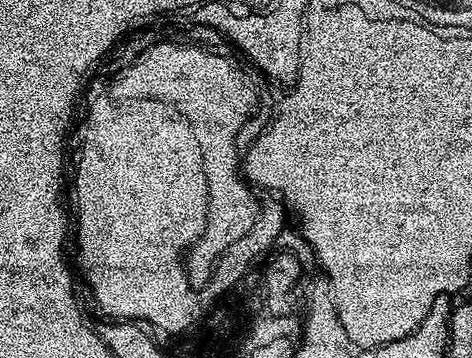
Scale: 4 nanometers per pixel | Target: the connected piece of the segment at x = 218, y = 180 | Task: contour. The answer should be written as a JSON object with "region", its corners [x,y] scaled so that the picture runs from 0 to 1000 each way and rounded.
{"region":[[[322,123],[282,179],[267,182],[254,212],[227,226],[218,243],[237,274],[343,268],[352,279],[373,279],[386,302],[381,318],[411,374],[415,402],[428,413],[449,559],[441,587],[445,620],[432,670],[409,701],[392,704],[403,788],[394,788],[390,771],[390,793],[398,793],[398,816],[407,816],[411,793],[419,804],[445,777],[441,760],[458,709],[508,654],[517,654],[542,603],[536,556],[544,539],[513,489],[513,413],[504,397],[504,372],[513,366],[513,341],[521,341],[521,330],[530,330],[549,293],[553,249],[542,249],[540,229],[521,218],[487,159],[413,134],[407,123]]]}

